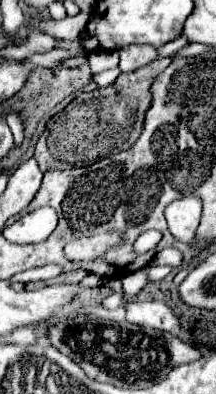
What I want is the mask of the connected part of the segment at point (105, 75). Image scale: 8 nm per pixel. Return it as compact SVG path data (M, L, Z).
M113 68L113 70L105 70L105 72L101 72L101 74L95 74L93 76L93 80L103 88L103 86L109 86L109 84L113 84L115 82L115 78L121 74L121 70L119 68Z

